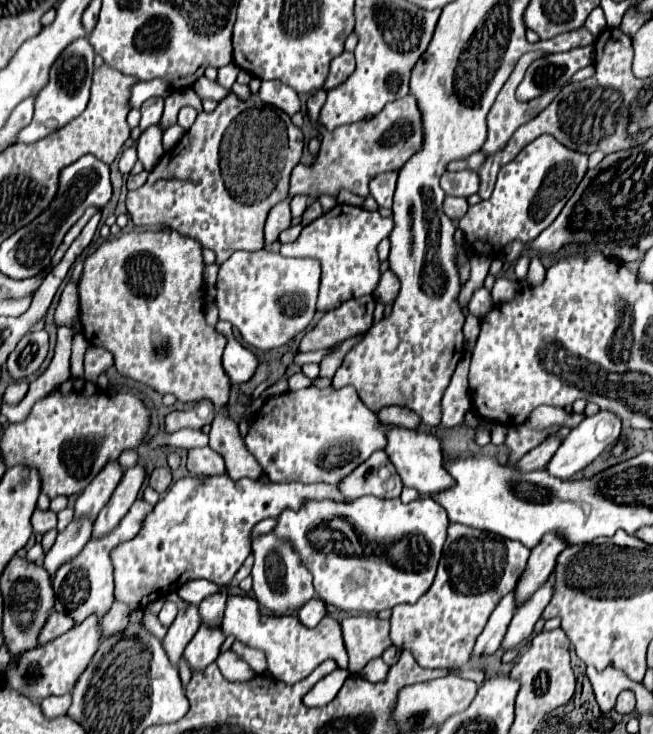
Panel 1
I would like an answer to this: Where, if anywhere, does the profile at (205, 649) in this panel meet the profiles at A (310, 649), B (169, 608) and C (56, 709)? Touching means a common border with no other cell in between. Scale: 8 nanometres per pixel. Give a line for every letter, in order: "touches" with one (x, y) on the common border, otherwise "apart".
A: touches (223, 632)
B: apart
C: apart

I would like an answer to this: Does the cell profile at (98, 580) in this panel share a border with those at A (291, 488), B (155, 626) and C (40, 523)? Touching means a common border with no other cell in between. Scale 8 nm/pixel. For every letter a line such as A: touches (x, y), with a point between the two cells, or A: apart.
A: touches (122, 543)
B: apart
C: apart

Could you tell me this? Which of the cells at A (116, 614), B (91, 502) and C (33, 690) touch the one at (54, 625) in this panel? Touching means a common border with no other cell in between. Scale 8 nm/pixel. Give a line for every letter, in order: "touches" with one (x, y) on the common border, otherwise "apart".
A: apart
B: apart
C: touches (58, 637)

